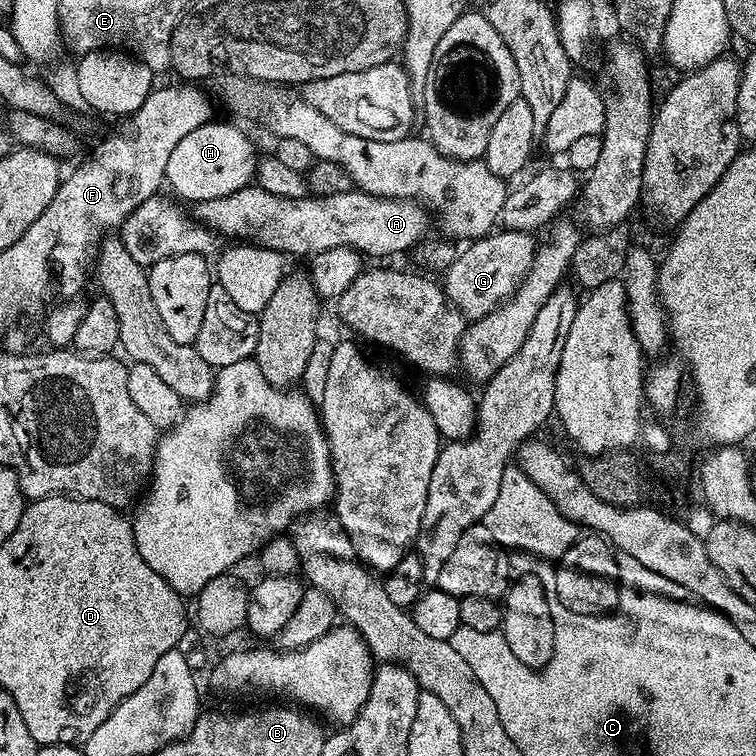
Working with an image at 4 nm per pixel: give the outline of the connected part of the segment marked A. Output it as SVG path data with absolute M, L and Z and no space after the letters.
M249 186L226 198L199 201L195 208L196 219L213 232L251 238L289 257L311 258L336 246L355 248L368 258L392 256L395 252L408 254L429 235L430 213L423 204L412 198L372 196L359 190L291 200L270 194L265 188Z

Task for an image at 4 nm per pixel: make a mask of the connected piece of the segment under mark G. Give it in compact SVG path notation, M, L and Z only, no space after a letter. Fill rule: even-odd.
M496 230L481 240L473 240L467 245L468 248L459 253L453 264L448 267L442 276L442 287L448 298L449 304L462 313L469 321L481 320L486 314L500 307L504 301L516 295L516 288L526 278L530 266L536 257L538 247L537 237L530 232L509 232L507 230Z

